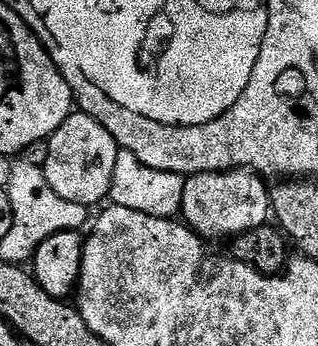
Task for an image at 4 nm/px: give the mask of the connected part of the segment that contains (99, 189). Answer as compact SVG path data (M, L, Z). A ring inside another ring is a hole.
M74 110L47 141L43 169L51 189L69 202L93 206L109 200L111 178L115 178L117 139L98 122L80 110Z

